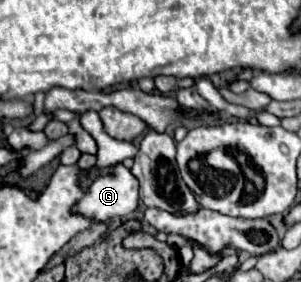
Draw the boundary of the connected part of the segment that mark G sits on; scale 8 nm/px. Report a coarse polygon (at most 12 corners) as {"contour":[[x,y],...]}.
{"contour":[[123,164],[87,186],[71,212],[91,222],[131,214],[137,180]]}

